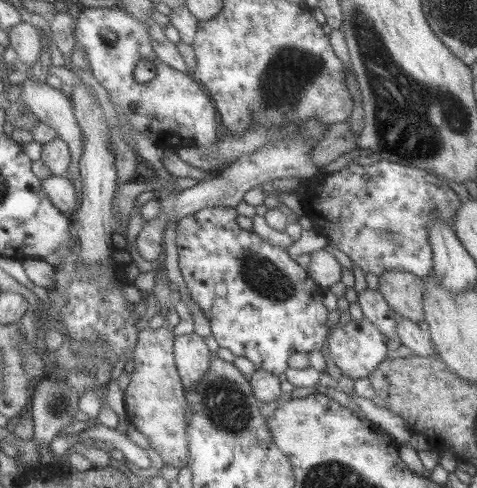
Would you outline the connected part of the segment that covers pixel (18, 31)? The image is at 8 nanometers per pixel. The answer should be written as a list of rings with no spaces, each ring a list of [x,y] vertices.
[[[24,20],[8,33],[10,45],[17,52],[17,58],[23,60],[27,66],[35,66],[41,58],[41,33],[39,29]]]

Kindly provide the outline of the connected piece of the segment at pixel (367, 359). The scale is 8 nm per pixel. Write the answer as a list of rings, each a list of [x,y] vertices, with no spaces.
[[[349,321],[344,326],[335,325],[326,336],[329,356],[343,377],[352,381],[366,378],[378,365],[387,358],[386,337],[369,321]]]

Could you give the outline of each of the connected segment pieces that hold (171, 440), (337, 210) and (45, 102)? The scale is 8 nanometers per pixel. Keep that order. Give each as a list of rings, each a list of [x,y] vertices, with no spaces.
[[[165,326],[156,330],[147,329],[138,332],[138,341],[132,353],[134,368],[129,376],[129,384],[122,392],[122,398],[124,400],[124,412],[126,413],[125,418],[147,439],[149,447],[157,452],[165,465],[183,468],[188,463],[187,431],[184,418],[185,412],[188,411],[188,406],[185,400],[181,378],[178,376],[178,371],[174,364],[172,350],[174,336],[172,330]]]
[[[379,159],[372,165],[351,163],[329,174],[302,178],[299,186],[303,186],[305,196],[301,198],[301,206],[316,232],[325,236],[326,245],[344,252],[353,264],[375,276],[387,269],[399,269],[415,275],[427,277],[432,274],[432,250],[428,242],[429,227],[433,219],[441,217],[451,229],[455,221],[455,211],[459,207],[459,199],[447,182],[436,178],[411,166],[403,166],[396,162]]]
[[[30,76],[29,79],[25,81],[25,85],[21,87],[20,100],[25,102],[25,105],[37,114],[41,121],[49,126],[55,127],[58,136],[69,143],[72,161],[68,170],[68,176],[73,180],[75,186],[80,186],[78,182],[81,178],[80,160],[83,156],[83,149],[85,149],[87,138],[85,132],[83,132],[83,126],[79,124],[79,118],[77,118],[70,92],[66,88],[53,88],[53,86],[49,86],[47,83],[41,83],[41,81],[37,81],[35,77]]]

